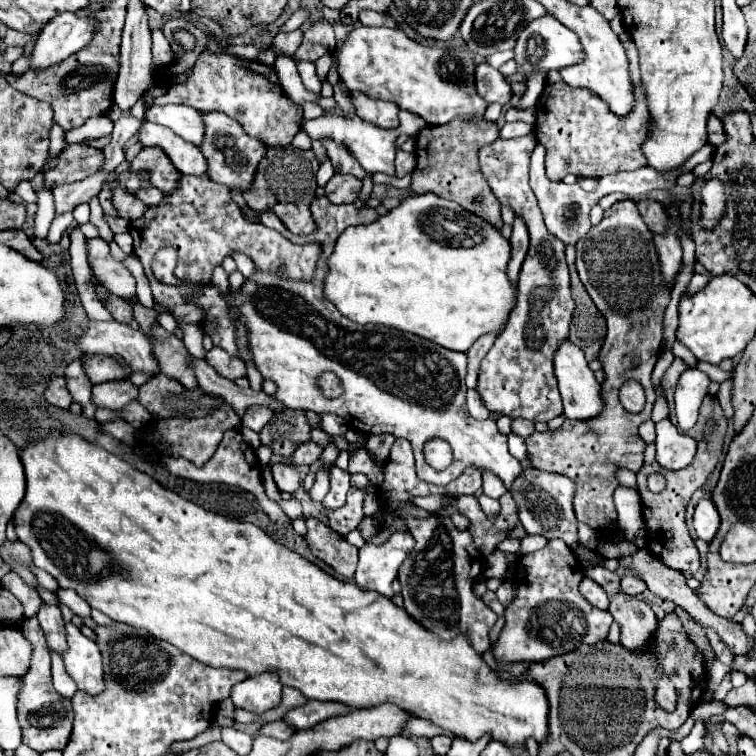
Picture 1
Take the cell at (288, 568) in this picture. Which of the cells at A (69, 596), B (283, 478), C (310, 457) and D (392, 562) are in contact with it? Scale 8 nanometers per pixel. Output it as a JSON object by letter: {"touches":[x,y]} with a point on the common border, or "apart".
{"A":{"touches":[78,594]},"B":"apart","C":"apart","D":{"touches":[370,589]}}

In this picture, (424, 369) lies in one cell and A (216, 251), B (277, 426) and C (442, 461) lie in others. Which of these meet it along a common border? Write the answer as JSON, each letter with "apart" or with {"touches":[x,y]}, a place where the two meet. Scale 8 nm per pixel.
{"A":{"touches":[294,243]},"B":{"touches":[297,409]},"C":{"touches":[429,462]}}

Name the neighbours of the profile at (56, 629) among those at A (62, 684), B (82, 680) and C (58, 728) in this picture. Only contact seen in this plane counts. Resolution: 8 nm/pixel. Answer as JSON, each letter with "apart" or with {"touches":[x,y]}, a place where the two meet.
{"A":{"touches":[56,652]},"B":{"touches":[66,639]},"C":{"touches":[43,633]}}

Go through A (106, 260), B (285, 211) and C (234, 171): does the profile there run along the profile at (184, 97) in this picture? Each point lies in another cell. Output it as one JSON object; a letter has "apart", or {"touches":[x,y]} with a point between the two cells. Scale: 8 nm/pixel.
{"A":"apart","B":{"touches":[279,145]},"C":{"touches":[238,122]}}

